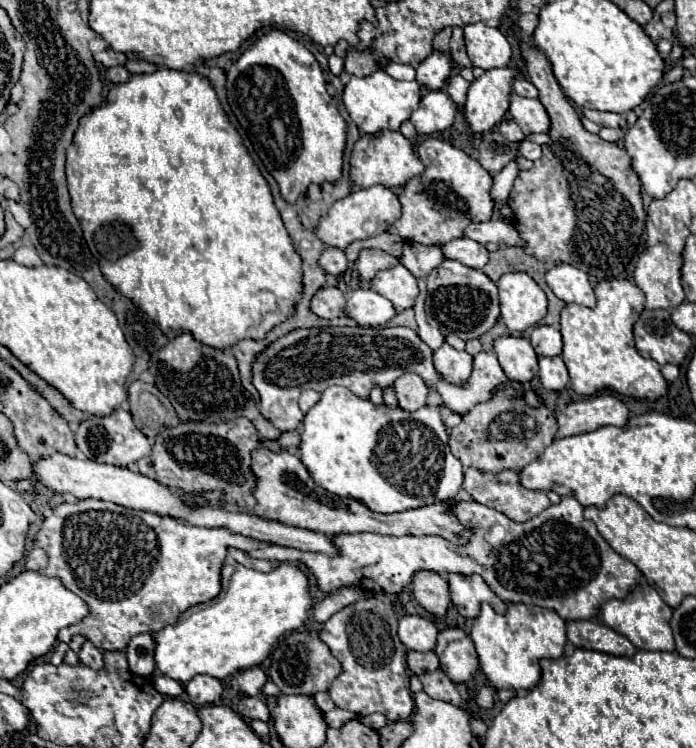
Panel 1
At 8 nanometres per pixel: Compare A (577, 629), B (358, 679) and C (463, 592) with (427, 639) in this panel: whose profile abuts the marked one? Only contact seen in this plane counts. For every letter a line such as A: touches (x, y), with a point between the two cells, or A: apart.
A: apart
B: touches (399, 637)
C: apart

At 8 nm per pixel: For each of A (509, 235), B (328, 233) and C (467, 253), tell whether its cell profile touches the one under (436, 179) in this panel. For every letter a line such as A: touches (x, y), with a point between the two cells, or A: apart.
A: touches (476, 222)
B: touches (400, 212)
C: touches (452, 239)

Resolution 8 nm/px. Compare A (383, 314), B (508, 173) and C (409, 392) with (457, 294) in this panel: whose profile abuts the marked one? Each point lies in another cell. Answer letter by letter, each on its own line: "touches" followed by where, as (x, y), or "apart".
A: apart
B: apart
C: apart

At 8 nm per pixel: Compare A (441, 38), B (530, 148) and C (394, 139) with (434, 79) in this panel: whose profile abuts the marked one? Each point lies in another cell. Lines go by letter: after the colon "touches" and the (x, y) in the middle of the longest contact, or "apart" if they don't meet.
A: touches (442, 52)
B: apart
C: apart

